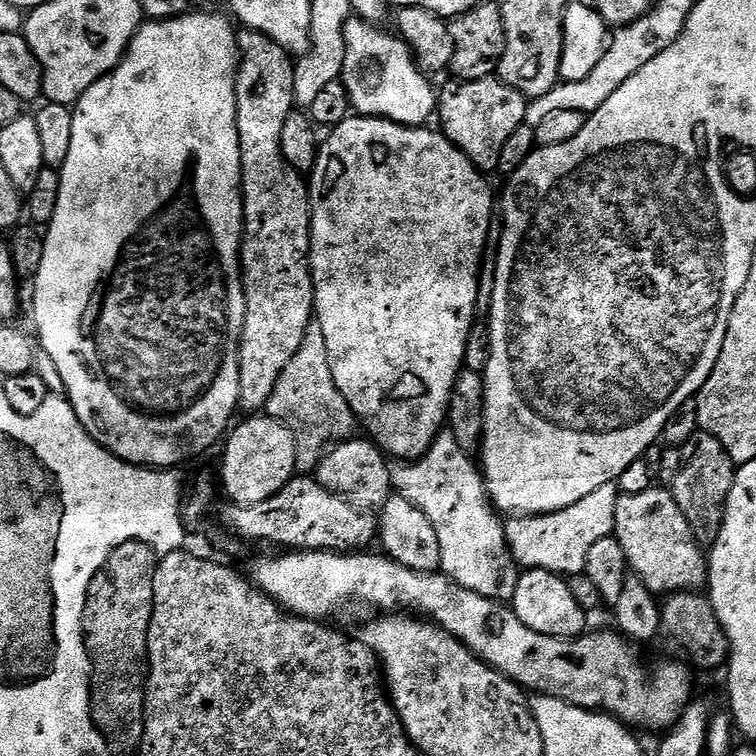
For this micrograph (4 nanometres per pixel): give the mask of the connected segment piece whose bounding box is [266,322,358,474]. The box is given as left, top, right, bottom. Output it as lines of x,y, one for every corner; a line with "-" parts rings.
315,322
308,325
306,338
302,338
302,346
298,346
298,354
286,362
286,370
278,378
274,386
274,394
268,399
267,415
273,420
280,420
296,435
296,471
300,474
312,474
319,468
322,457
337,444
344,443
358,428
354,410
346,402
342,390
334,382
334,374
330,368
330,354
326,350
326,334
322,334
322,326

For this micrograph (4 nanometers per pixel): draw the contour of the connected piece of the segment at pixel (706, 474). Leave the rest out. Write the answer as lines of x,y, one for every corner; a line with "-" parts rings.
698,430
689,438
684,465
678,470
676,476
671,477
670,491
672,497
678,502
682,514
686,514
692,533
696,535
701,545
711,546
720,536
737,467
718,438
703,430

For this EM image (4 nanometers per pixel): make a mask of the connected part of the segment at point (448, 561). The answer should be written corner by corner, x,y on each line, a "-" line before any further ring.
441,430
425,456
411,462
397,463
398,466
392,468
392,486
399,495
414,502
430,518
442,546
440,566
443,575
486,598
508,602
516,593
522,572
508,545
505,521
489,497
488,485
478,471
477,461
475,464
472,459
469,452
462,450
451,430

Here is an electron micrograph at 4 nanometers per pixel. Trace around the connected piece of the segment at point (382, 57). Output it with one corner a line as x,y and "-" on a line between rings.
361,18
349,19
344,28
346,58
342,83
352,99
352,107
361,116
393,120
395,124
424,126
438,108
438,92
421,72
416,57
399,35
391,36
380,26

